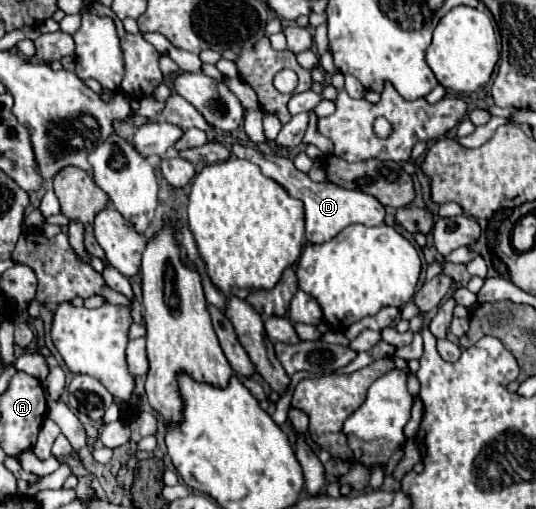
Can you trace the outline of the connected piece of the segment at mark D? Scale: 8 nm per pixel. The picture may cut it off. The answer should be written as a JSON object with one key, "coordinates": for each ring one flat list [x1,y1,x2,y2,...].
{"coordinates":[[233,143,231,147,233,155,239,157,239,159,249,159,253,163,257,163,263,173,271,179,275,179,277,183,281,183,293,197,301,199,304,205,305,215,305,235,307,235,307,241,311,243,325,243,329,239,333,239,339,231,343,231,347,225,353,225,353,223,361,223,365,227,375,227,375,225,381,225,383,223,383,217,385,217,385,209,383,205,373,197,373,195,367,195,363,191,349,191,349,189,343,189,339,185,333,185,333,183,315,183,309,179,307,173,301,173,291,159,279,155,279,153,271,153,271,155,265,155,261,153,257,147,251,147,251,145,241,145,241,143]]}

